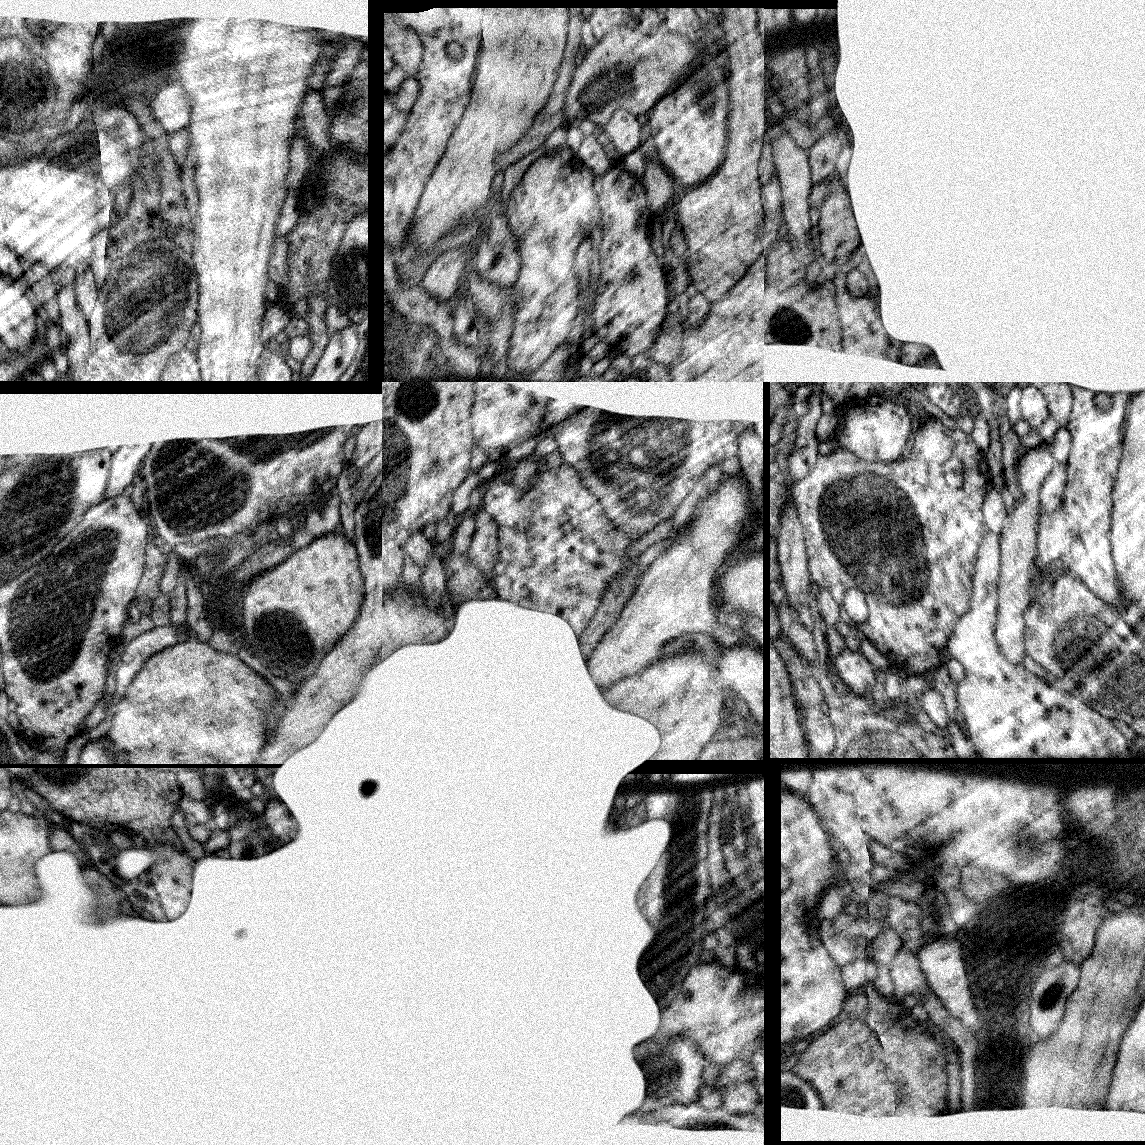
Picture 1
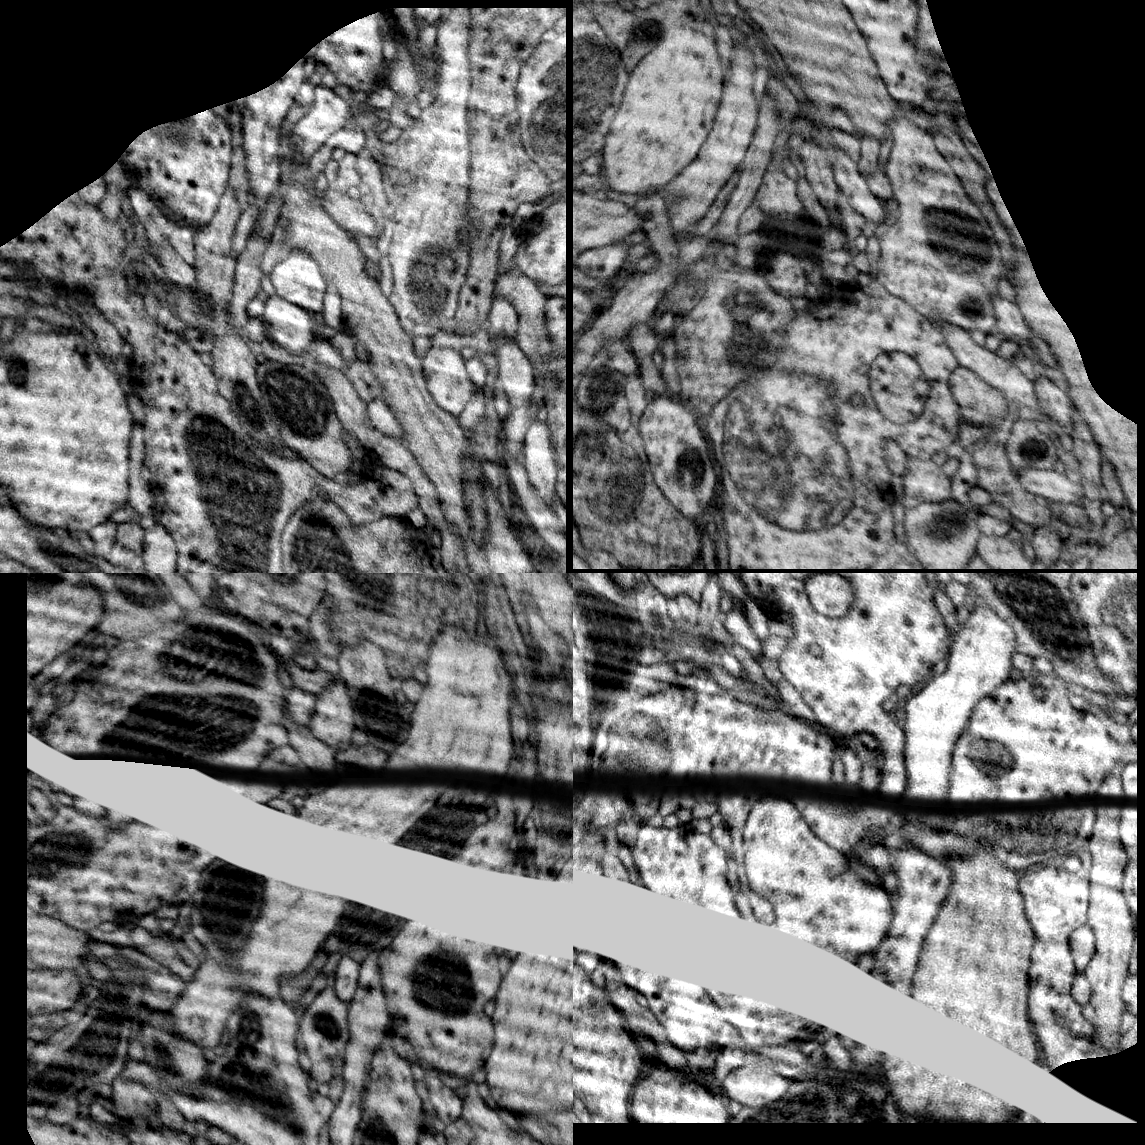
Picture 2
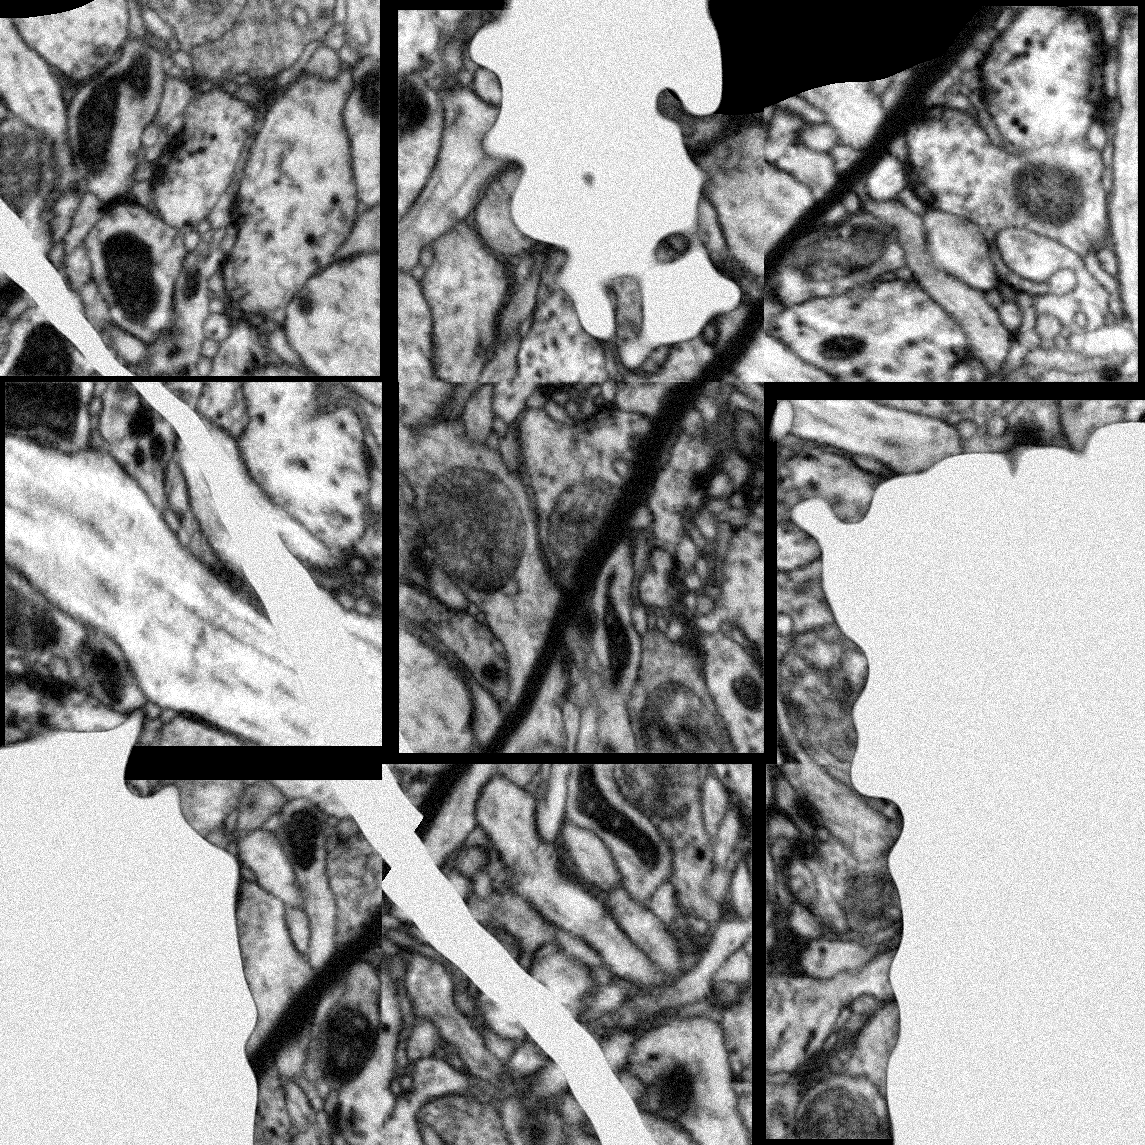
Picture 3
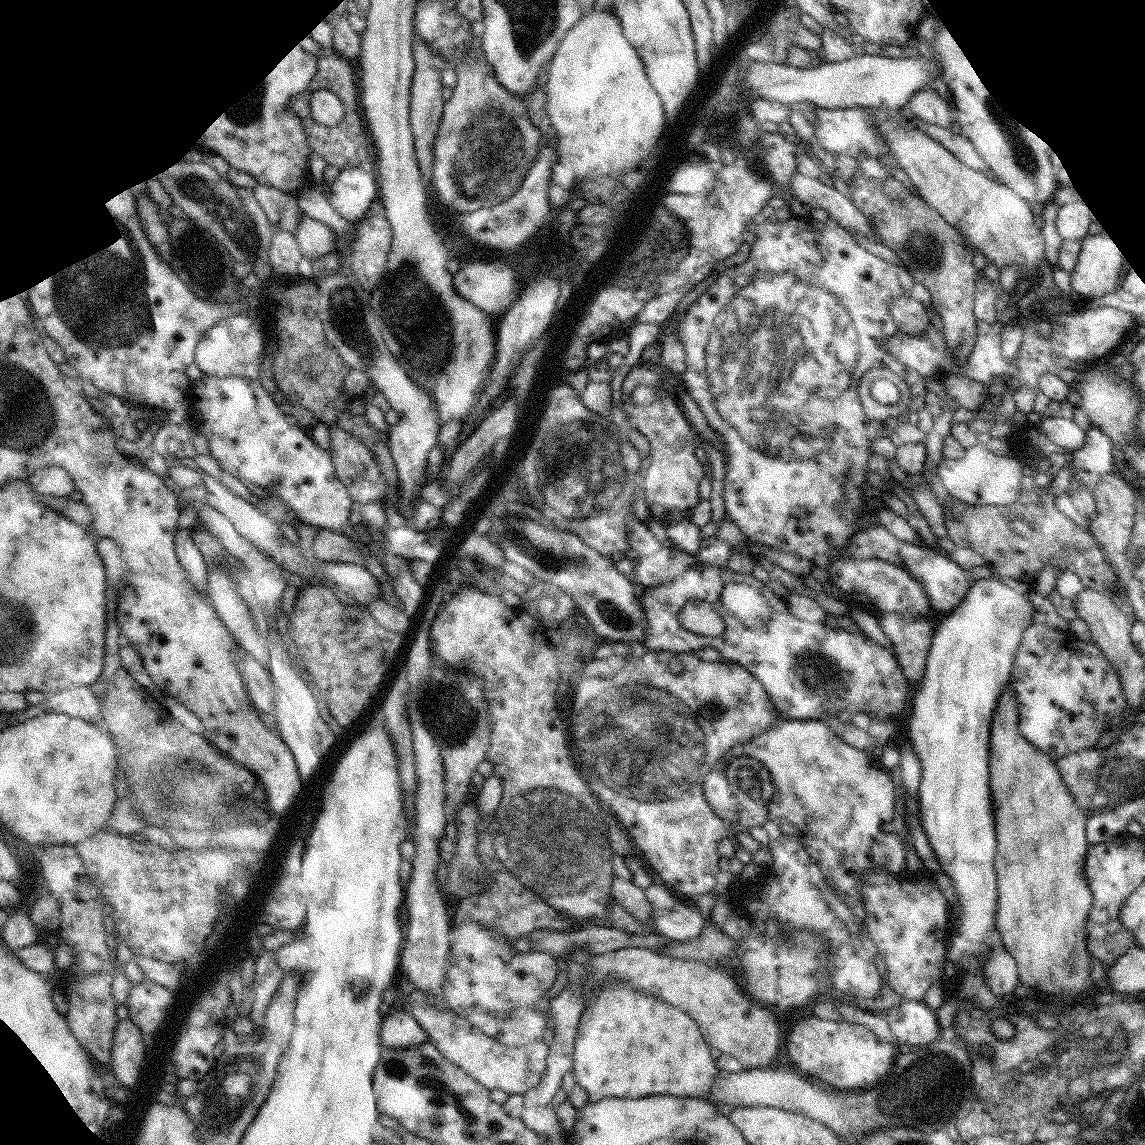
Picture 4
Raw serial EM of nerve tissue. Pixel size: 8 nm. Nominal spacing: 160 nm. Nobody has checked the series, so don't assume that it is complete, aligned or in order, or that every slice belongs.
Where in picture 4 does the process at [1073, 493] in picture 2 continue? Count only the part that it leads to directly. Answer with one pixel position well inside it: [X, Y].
[1061, 431]

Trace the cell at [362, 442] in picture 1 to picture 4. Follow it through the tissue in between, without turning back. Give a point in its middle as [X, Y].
[129, 1071]

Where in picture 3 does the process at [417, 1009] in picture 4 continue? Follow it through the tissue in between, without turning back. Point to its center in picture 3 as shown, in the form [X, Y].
[222, 403]

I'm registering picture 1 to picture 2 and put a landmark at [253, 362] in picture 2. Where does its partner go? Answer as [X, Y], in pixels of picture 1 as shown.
[353, 326]

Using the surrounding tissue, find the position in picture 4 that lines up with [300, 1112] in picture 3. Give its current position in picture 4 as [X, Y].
[177, 504]

